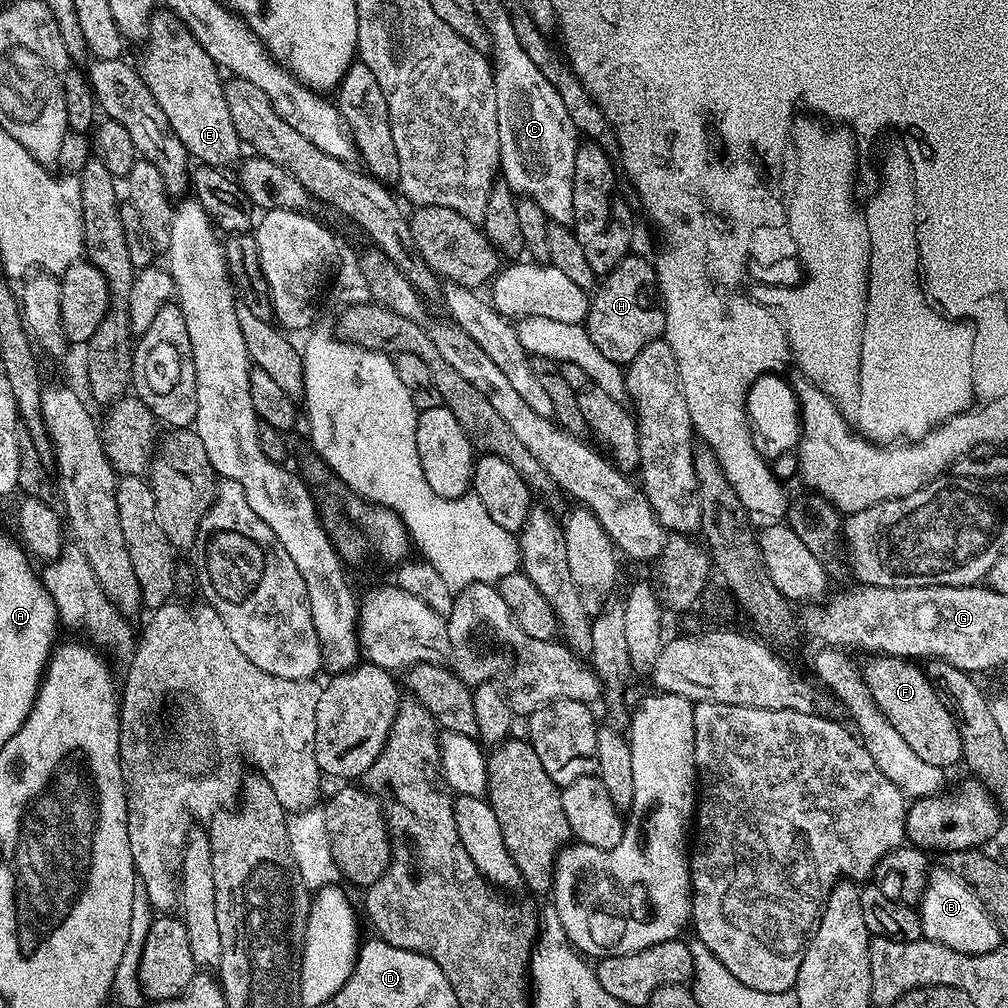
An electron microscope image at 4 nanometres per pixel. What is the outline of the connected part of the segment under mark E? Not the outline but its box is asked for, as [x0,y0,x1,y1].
[138,10,242,169]

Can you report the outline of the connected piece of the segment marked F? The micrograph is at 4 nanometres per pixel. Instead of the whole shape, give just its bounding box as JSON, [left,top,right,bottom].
[863,654,964,770]

